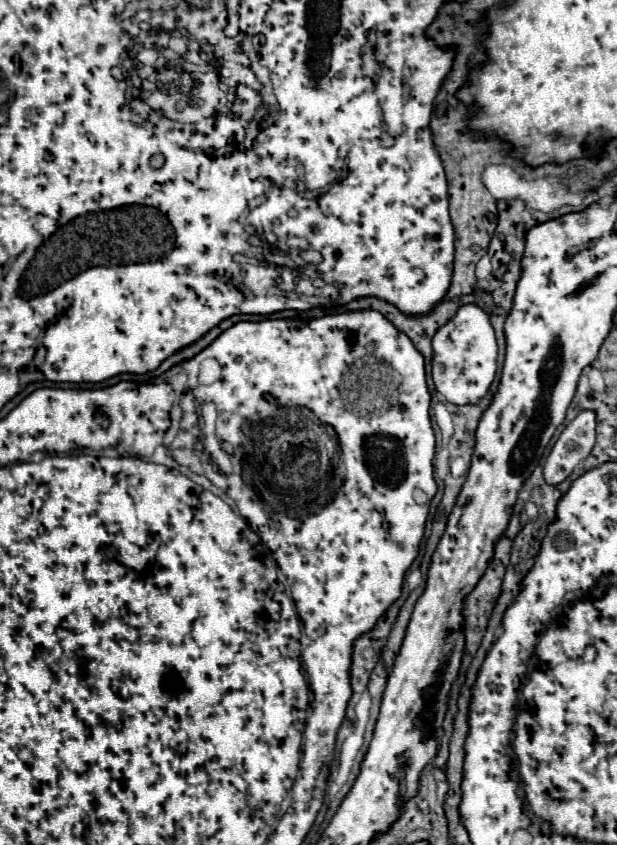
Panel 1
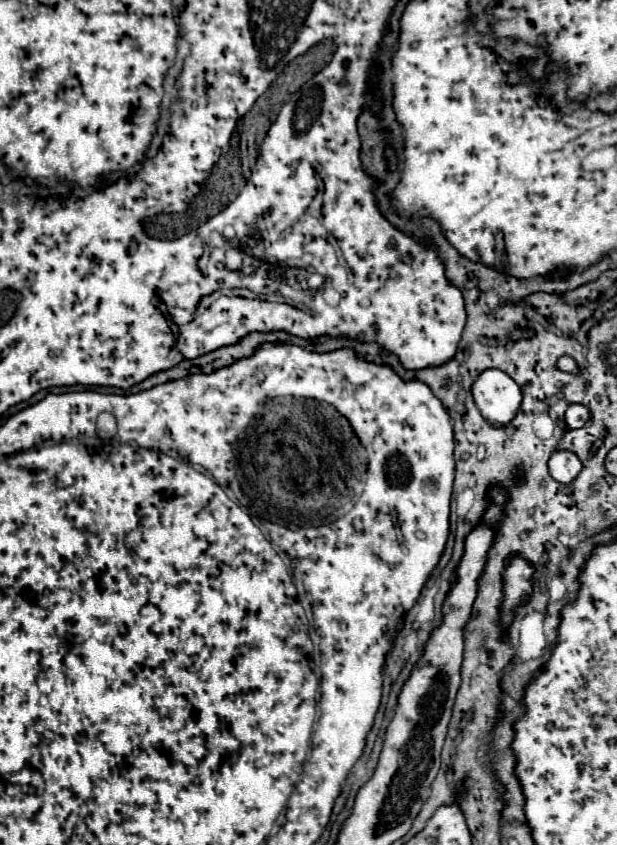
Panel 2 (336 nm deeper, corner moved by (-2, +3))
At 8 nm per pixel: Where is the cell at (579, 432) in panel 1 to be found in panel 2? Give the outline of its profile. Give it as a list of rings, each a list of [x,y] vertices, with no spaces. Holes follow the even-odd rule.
[[[553,451],[553,455],[549,457],[549,473],[555,481],[567,485],[571,483],[579,473],[581,473],[581,461],[577,457],[573,459],[565,459],[565,457],[555,457],[557,453]]]

